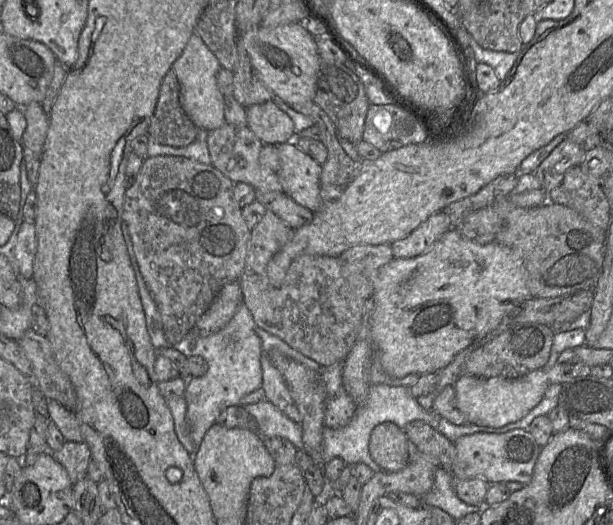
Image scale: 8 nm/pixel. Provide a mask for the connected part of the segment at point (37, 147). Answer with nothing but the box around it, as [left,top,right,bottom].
[18,102,49,157]

